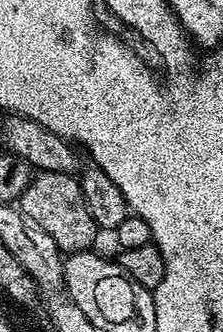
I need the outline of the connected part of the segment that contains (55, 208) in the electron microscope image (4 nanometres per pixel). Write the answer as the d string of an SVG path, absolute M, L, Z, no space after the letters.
M39 172L22 192L20 208L24 215L36 219L36 223L52 235L63 254L85 253L93 246L90 244L94 236L99 236L99 227L88 211L79 178L69 173Z

